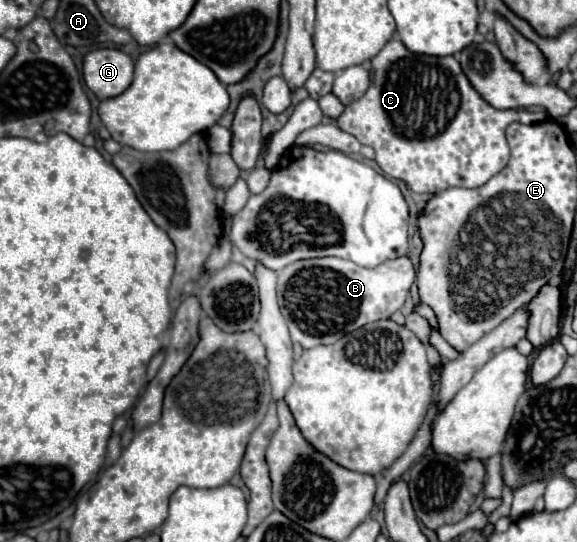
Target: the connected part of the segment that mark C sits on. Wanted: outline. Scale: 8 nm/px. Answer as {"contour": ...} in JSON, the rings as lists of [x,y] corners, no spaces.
{"contour":[[[392,38],[372,58],[372,84],[368,92],[346,106],[336,124],[356,136],[360,144],[372,146],[376,152],[376,164],[392,178],[404,180],[414,192],[436,194],[452,186],[478,188],[498,174],[510,160],[508,142],[504,130],[512,122],[534,124],[548,120],[548,112],[526,110],[498,110],[492,108],[468,82],[458,60],[454,56],[422,56],[410,52],[398,38]]]}

